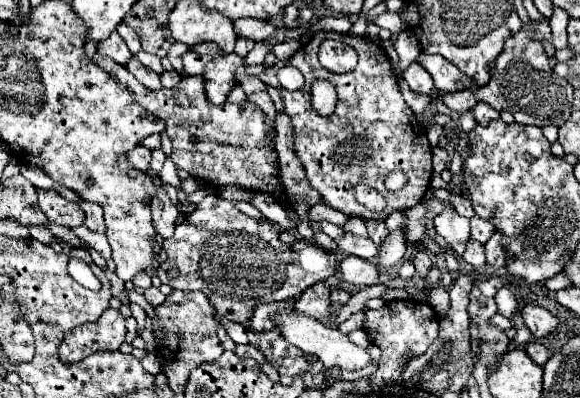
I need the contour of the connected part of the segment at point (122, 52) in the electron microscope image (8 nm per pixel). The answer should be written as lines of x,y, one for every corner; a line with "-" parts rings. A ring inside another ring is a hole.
113,31
105,41
101,41
99,45
99,53
103,57
111,57
113,61
117,61
119,65
127,65
127,61
133,57
125,45
125,41
121,41
121,37
117,37
117,33

